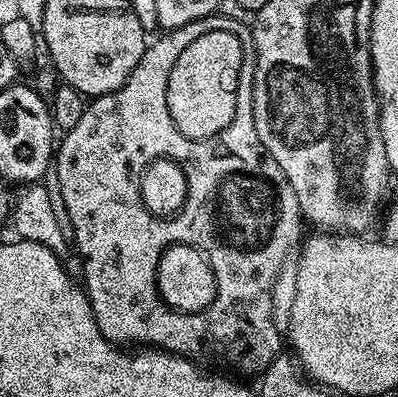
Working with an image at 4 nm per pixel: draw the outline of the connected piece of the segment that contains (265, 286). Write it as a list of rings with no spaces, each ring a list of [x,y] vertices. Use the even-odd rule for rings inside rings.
[[[211,20],[194,22],[179,29],[166,31],[158,35],[153,41],[150,41],[147,45],[147,50],[143,53],[141,60],[137,64],[137,68],[133,68],[133,72],[124,80],[123,85],[116,88],[113,92],[100,94],[94,100],[88,101],[81,120],[77,120],[77,124],[73,124],[73,128],[62,135],[61,141],[57,146],[57,153],[53,158],[53,174],[55,170],[55,178],[59,181],[59,194],[63,197],[63,206],[67,209],[68,220],[71,221],[71,228],[69,224],[69,230],[71,234],[72,232],[75,233],[75,240],[73,236],[73,242],[74,245],[75,242],[79,245],[77,253],[84,262],[85,276],[81,281],[82,285],[87,291],[87,298],[91,301],[91,311],[95,313],[97,328],[101,328],[101,332],[110,342],[116,344],[136,342],[136,347],[167,350],[171,354],[181,354],[184,358],[190,358],[200,364],[224,362],[225,365],[232,366],[235,370],[244,370],[247,374],[259,376],[269,368],[269,364],[274,358],[280,357],[282,350],[279,349],[285,346],[285,338],[281,333],[281,326],[274,322],[275,306],[271,303],[271,285],[274,284],[275,277],[282,272],[283,261],[291,253],[292,257],[300,249],[301,239],[304,237],[303,226],[305,227],[305,219],[303,213],[299,211],[299,201],[297,200],[297,192],[293,192],[293,184],[289,184],[283,169],[267,155],[266,150],[260,144],[256,132],[256,124],[253,119],[253,84],[250,79],[240,79],[234,118],[218,134],[215,142],[181,136],[181,131],[177,129],[177,124],[173,123],[173,116],[169,116],[169,104],[165,104],[164,91],[166,73],[170,69],[172,61],[178,57],[180,51],[183,51],[183,47],[187,45],[188,41],[198,37],[198,34],[202,34],[204,31],[211,30],[214,26],[215,22]],[[159,158],[169,158],[172,162],[178,163],[186,178],[186,200],[183,201],[182,208],[171,217],[152,214],[151,209],[147,207],[145,200],[141,196],[143,174],[147,167]],[[174,244],[187,244],[194,246],[194,248],[205,250],[206,259],[210,262],[212,272],[216,276],[216,298],[203,311],[197,311],[195,314],[186,314],[179,310],[173,310],[159,297],[158,284],[156,282],[158,262],[161,260],[164,250]]]

